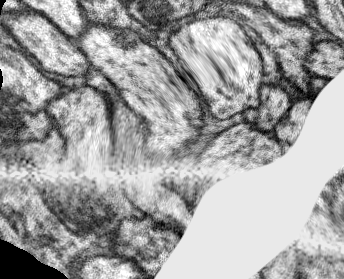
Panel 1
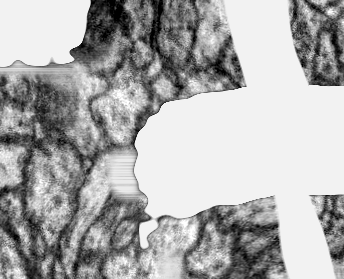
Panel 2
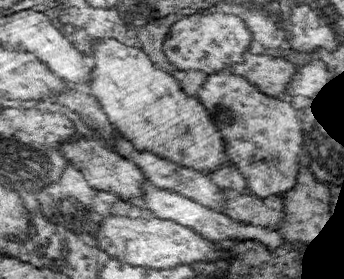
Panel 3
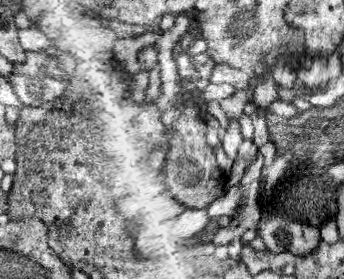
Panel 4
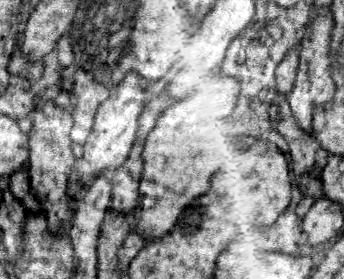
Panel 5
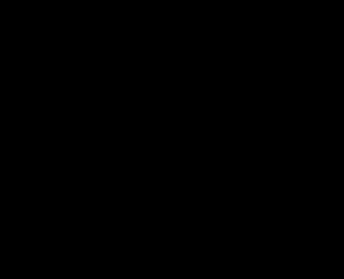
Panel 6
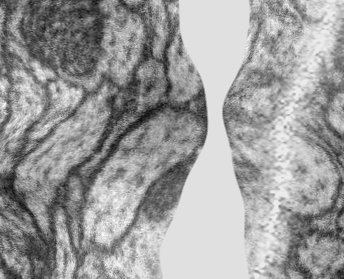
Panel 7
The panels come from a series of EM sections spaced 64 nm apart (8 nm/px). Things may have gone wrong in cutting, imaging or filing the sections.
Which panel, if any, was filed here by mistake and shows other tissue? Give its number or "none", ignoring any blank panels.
4

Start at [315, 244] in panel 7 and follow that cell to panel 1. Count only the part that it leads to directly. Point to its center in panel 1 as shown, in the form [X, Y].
[329, 61]

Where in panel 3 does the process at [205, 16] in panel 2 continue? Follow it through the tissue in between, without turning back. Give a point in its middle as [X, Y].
[142, 99]

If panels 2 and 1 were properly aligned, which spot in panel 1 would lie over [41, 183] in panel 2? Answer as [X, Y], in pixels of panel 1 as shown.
[138, 256]

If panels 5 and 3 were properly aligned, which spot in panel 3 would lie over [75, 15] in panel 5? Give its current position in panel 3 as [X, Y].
[0, 190]

